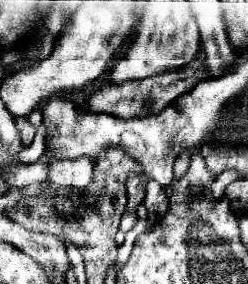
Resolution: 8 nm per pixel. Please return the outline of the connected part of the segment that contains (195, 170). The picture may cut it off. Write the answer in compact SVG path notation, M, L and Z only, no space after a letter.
M198 151L192 153L190 169L180 181L186 181L188 187L204 187L204 191L210 191L210 185L212 185L214 177L208 173L206 163L204 163L204 159L202 159L202 155Z

